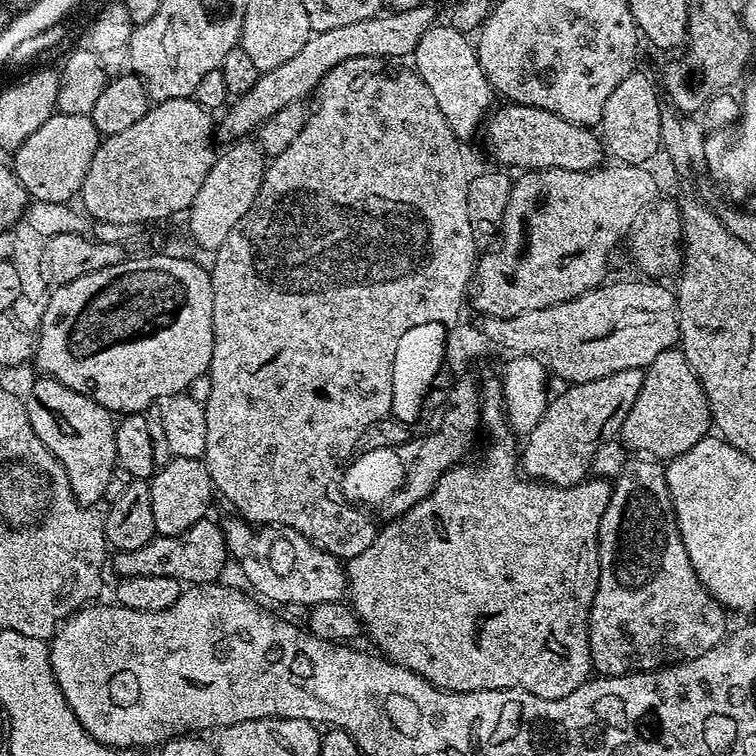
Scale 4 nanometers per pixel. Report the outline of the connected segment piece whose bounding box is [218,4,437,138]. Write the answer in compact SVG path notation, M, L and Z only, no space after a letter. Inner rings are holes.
M416 4L413 8L404 8L401 12L388 12L366 18L366 22L353 22L350 26L334 26L334 30L313 32L312 36L290 58L290 62L282 62L282 66L274 66L274 70L261 72L258 82L246 90L246 94L235 97L227 105L223 113L224 121L219 121L218 132L231 138L244 138L255 133L266 118L278 114L282 106L290 106L290 102L298 102L311 97L322 78L334 66L346 62L350 58L376 56L379 60L387 61L388 56L408 56L415 53L418 42L422 42L422 34L437 23L436 12L428 4Z

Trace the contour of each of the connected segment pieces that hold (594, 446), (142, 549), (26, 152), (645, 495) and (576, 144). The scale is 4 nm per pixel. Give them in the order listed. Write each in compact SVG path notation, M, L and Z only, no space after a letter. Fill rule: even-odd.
M642 368L618 370L618 374L610 374L594 382L568 384L561 396L553 395L538 426L534 426L534 430L527 433L528 445L525 448L523 445L522 448L523 475L545 484L556 484L559 488L569 488L571 484L581 483L592 471L592 459L600 449L602 438L609 435L607 432L619 433L623 429L626 414L630 414L640 391L644 389L645 373Z
M212 518L194 522L182 534L177 536L153 536L146 546L138 546L138 550L116 552L111 557L110 568L117 572L117 577L141 576L142 578L174 578L185 585L210 584L221 579L224 567L230 564L224 529Z
M57 112L56 115L46 118L44 125L39 130L34 130L34 134L30 134L30 138L26 138L26 142L22 142L22 146L15 149L13 156L16 157L10 160L10 167L33 201L68 204L71 196L73 199L79 193L86 178L86 170L90 170L90 162L98 150L101 139L101 134L94 126L91 116Z
M652 458L637 460L640 461L636 465L633 463L620 473L615 481L610 502L606 506L606 514L600 516L600 577L592 599L592 613L588 616L588 645L592 655L592 667L601 676L624 676L627 672L652 672L656 668L663 668L670 664L683 664L686 660L693 660L706 654L706 650L718 646L726 636L726 631L724 632L725 609L721 608L716 603L716 599L704 589L686 554L686 546L678 530L676 511L672 505L672 495L668 489L665 469Z
M511 102L505 103L503 106L505 108L498 109L499 107L497 107L491 113L486 124L492 156L500 163L497 165L517 164L520 170L561 168L562 170L582 170L583 172L601 167L603 160L600 159L606 156L606 148L601 137L591 127L575 124L562 118L557 112L542 110L534 106Z

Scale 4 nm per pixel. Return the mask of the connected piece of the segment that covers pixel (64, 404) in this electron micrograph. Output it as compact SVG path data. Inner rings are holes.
M51 378L39 379L33 382L32 393L26 396L30 426L34 426L34 434L42 438L42 442L52 451L54 458L60 460L60 465L66 470L66 478L70 482L70 490L76 501L85 506L99 505L99 500L103 501L106 497L106 486L110 486L110 474L118 467L114 446L117 421L113 413L98 406L98 402L94 402L86 394L78 394L62 386L62 382Z

